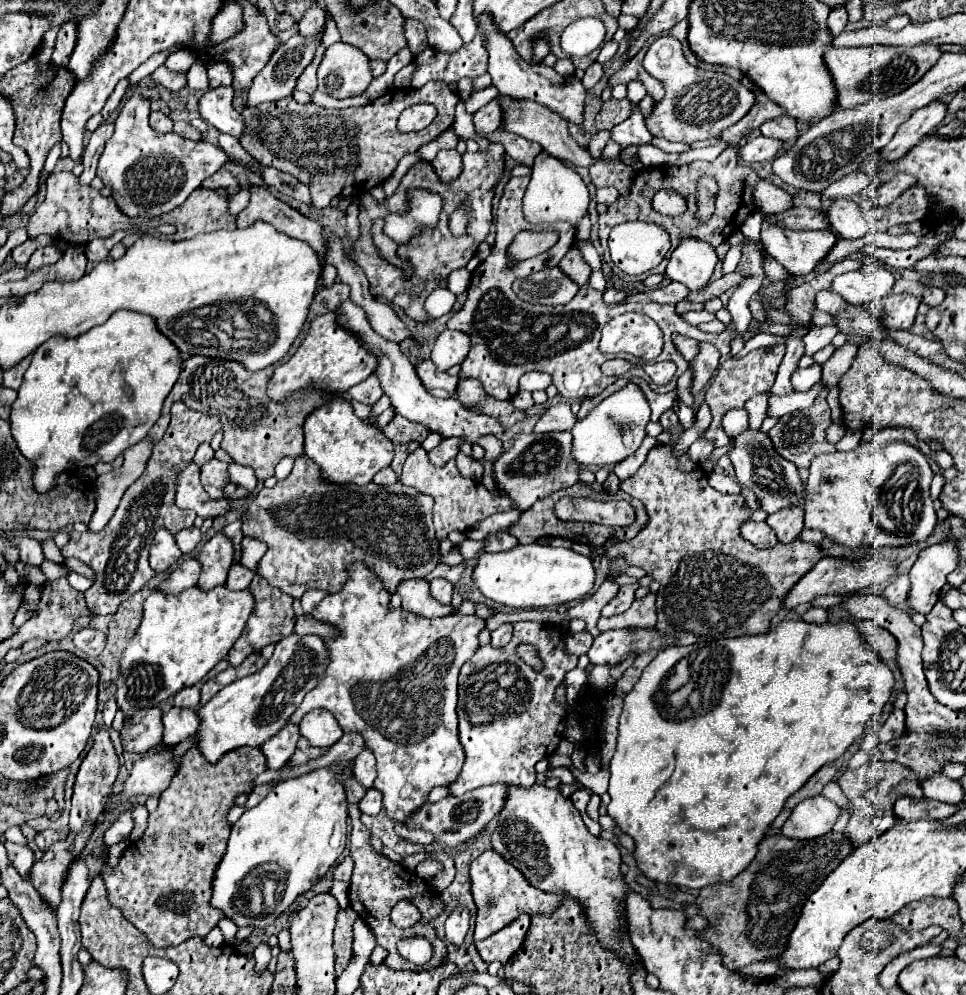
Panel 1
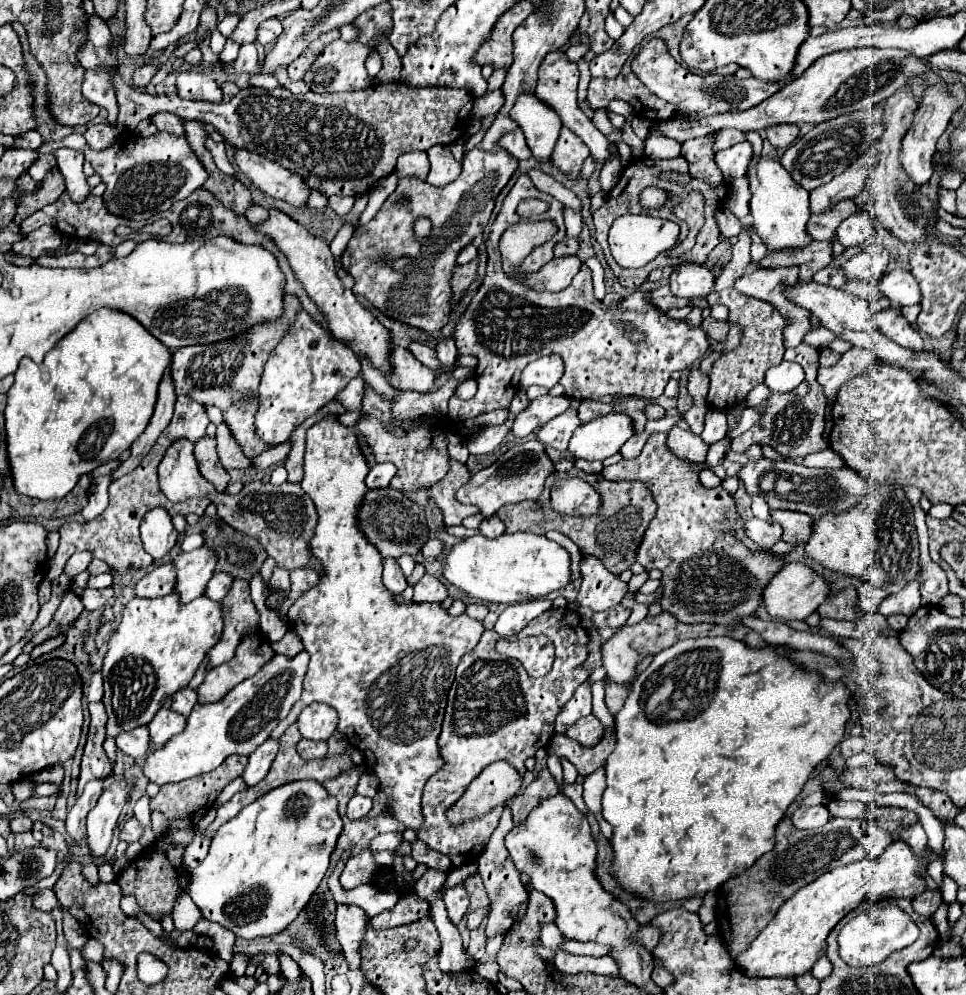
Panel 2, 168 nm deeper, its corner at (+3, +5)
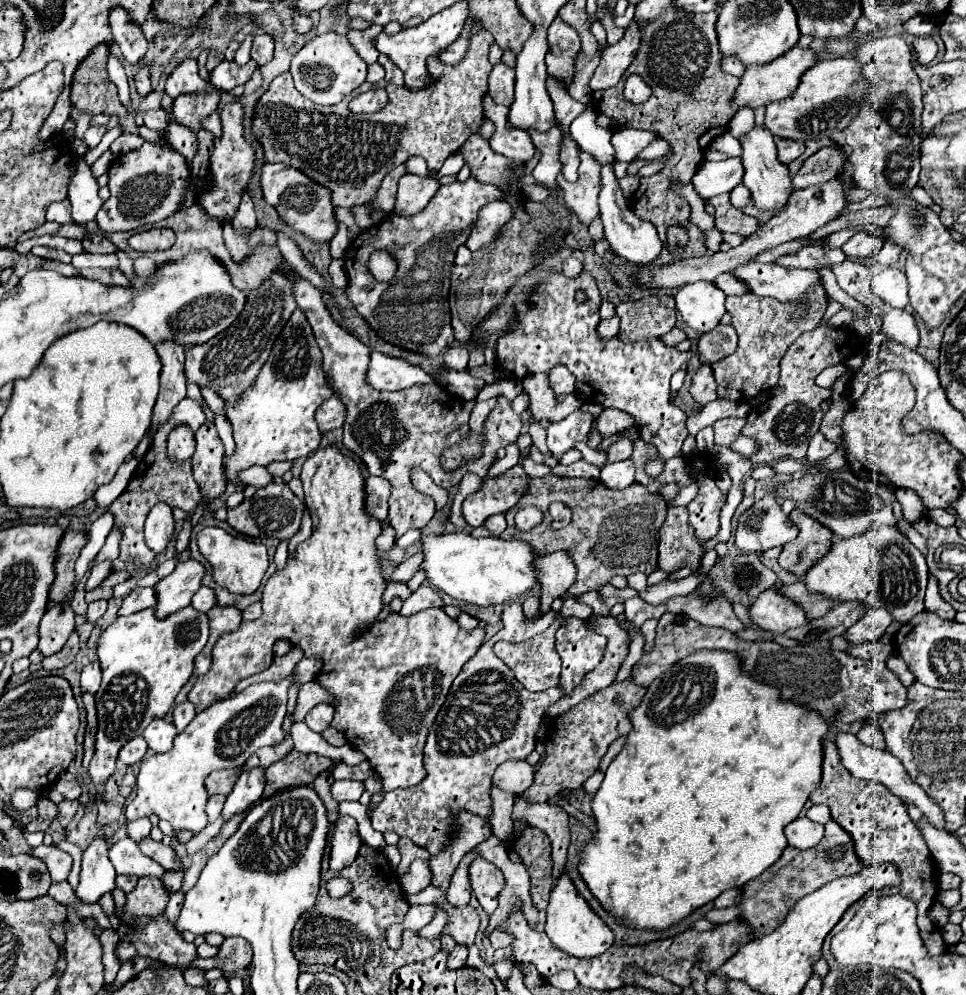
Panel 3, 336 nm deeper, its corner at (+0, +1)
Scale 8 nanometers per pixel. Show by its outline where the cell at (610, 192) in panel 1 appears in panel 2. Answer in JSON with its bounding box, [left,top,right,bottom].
[599,159,623,193]

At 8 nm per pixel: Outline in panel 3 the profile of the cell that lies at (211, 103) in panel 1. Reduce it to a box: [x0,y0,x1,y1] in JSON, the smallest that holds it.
[166,57,212,97]

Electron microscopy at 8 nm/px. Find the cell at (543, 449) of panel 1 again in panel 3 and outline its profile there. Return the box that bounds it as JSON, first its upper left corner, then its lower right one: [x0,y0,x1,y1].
[462,465,528,527]

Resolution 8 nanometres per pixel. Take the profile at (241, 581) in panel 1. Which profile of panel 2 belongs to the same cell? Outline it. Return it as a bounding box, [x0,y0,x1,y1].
[205,573,233,601]

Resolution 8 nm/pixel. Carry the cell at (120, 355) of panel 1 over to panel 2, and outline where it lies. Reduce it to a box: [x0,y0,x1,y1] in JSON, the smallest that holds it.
[5,307,171,499]

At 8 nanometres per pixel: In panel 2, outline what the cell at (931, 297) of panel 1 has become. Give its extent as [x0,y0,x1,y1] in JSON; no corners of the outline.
[877,269,921,305]

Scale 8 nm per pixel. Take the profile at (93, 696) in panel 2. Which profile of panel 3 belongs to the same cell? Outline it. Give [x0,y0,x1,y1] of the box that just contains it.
[80,661,100,695]

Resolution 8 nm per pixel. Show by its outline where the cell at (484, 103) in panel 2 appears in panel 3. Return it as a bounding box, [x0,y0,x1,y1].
[490,63,514,105]

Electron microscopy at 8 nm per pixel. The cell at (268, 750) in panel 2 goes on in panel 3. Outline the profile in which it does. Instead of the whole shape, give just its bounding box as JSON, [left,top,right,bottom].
[222,769,264,821]

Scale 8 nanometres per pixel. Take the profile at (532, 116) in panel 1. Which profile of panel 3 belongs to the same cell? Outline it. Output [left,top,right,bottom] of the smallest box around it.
[558,151,600,225]

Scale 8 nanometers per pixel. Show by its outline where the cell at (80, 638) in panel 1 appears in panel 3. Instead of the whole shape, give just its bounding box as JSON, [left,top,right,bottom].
[38,605,74,657]

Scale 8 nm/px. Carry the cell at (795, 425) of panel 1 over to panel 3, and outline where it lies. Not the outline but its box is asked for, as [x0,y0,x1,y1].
[742,319,862,465]

